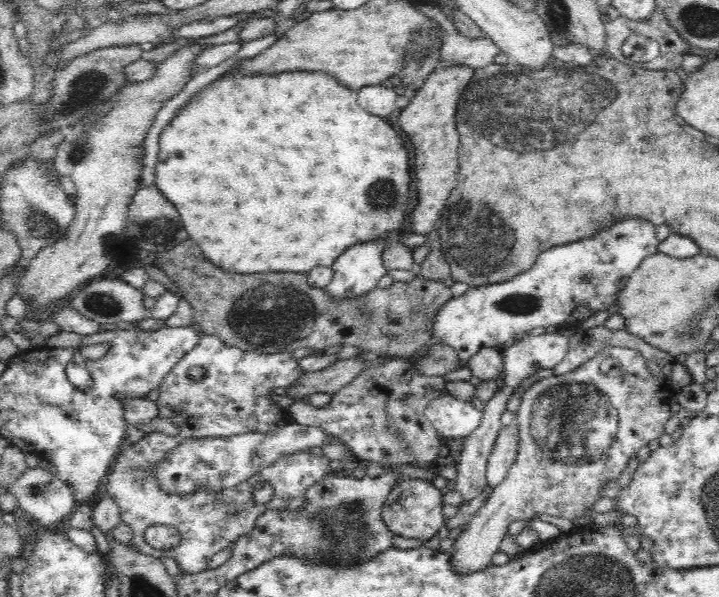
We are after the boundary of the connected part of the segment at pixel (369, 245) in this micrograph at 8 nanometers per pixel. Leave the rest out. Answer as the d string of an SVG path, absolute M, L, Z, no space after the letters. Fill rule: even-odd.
M370 239L348 246L336 257L331 269L333 278L324 289L334 299L355 299L372 289L387 274L382 258L386 240Z

